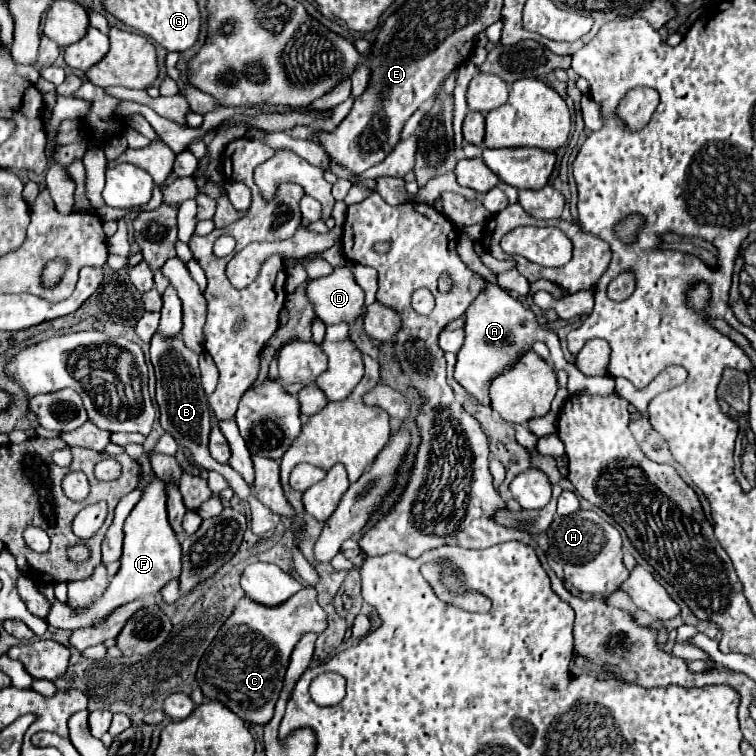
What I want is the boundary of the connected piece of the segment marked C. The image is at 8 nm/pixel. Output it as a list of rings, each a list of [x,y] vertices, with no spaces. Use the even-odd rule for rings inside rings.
[[[303,587],[299,593],[275,607],[265,607],[243,597],[207,647],[197,669],[197,683],[207,699],[221,701],[243,721],[265,725],[273,717],[295,643],[309,631],[323,633],[325,629],[327,615],[317,605],[315,589]]]

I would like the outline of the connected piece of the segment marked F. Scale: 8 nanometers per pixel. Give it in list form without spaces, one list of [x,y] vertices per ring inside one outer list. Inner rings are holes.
[[[155,479],[143,489],[141,501],[135,505],[135,509],[129,513],[125,519],[125,543],[123,543],[123,557],[121,557],[121,567],[119,571],[111,577],[107,591],[85,611],[77,611],[71,615],[67,611],[67,605],[57,601],[53,597],[53,585],[43,583],[39,585],[41,593],[47,597],[51,603],[47,623],[53,627],[63,627],[63,629],[77,629],[77,627],[89,627],[93,623],[101,623],[115,607],[135,601],[143,595],[157,595],[171,579],[179,577],[181,571],[181,543],[177,539],[177,533],[171,529],[169,519],[167,519],[167,509],[165,509],[165,491],[163,491],[163,481]]]

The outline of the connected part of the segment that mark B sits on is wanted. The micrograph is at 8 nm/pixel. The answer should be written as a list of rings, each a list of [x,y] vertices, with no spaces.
[[[157,333],[151,339],[151,363],[153,363],[155,375],[157,375],[157,405],[159,405],[159,421],[161,421],[161,427],[167,433],[171,433],[181,447],[185,447],[185,449],[191,451],[193,461],[201,469],[221,473],[227,479],[229,487],[235,491],[235,495],[239,499],[243,499],[243,501],[249,503],[249,507],[251,507],[251,527],[253,527],[253,533],[261,535],[261,533],[273,529],[281,521],[281,517],[275,517],[271,509],[267,509],[263,503],[259,503],[253,497],[253,493],[247,487],[245,479],[235,469],[231,469],[229,465],[221,465],[219,461],[215,461],[209,455],[207,441],[209,441],[209,429],[211,429],[211,423],[209,423],[211,409],[207,405],[203,387],[201,387],[201,381],[199,381],[199,355],[195,351],[191,351],[183,343],[183,339],[173,339],[173,343],[163,343],[163,341],[159,341],[159,333]]]

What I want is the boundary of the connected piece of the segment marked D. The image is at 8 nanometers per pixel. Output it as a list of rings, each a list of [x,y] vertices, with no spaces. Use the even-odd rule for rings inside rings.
[[[335,267],[331,275],[309,281],[305,287],[305,293],[307,293],[307,299],[313,303],[317,317],[325,325],[333,325],[341,321],[353,323],[363,313],[363,289],[357,285],[353,273],[347,267]]]

